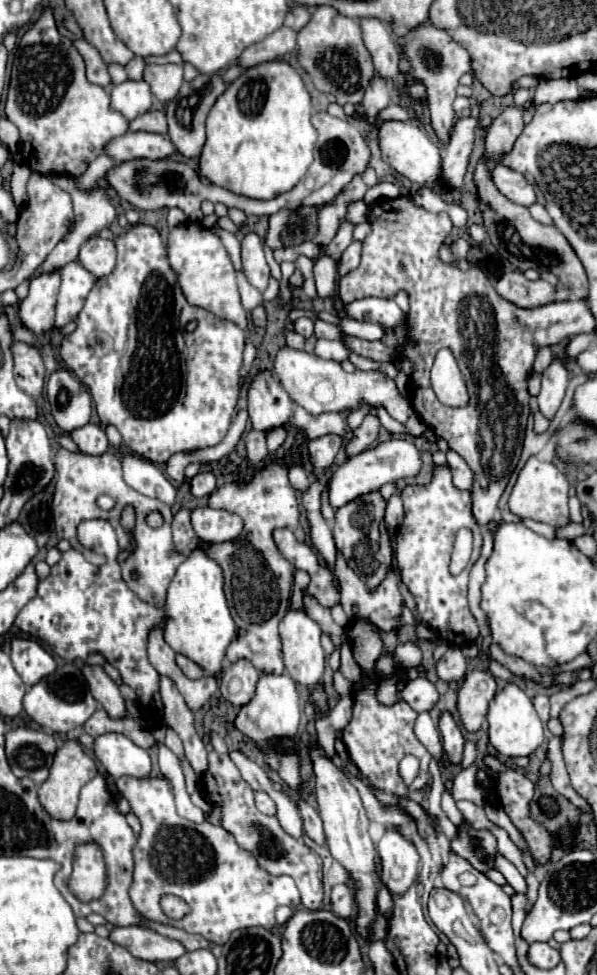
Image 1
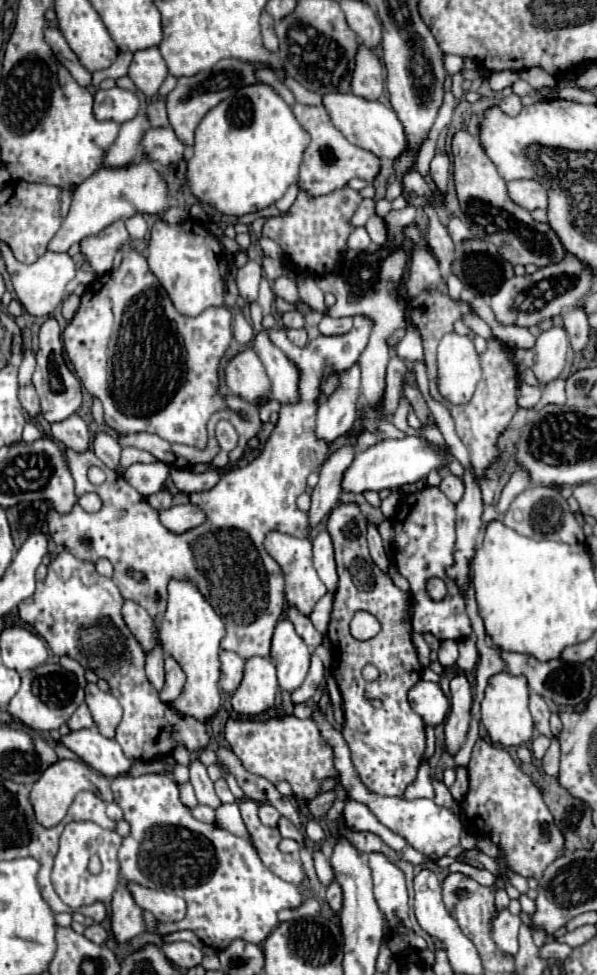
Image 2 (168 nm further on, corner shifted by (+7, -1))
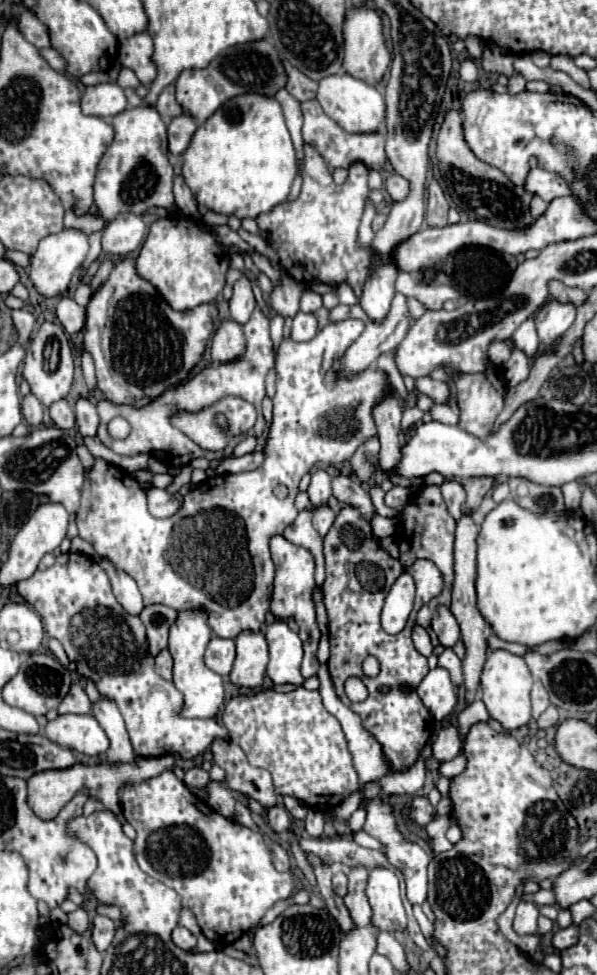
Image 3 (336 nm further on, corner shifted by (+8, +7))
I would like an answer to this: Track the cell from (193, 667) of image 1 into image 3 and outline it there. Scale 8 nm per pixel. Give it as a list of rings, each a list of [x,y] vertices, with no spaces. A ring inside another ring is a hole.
[[[167,648],[161,650],[161,654],[155,658],[155,670],[165,680],[173,680],[173,658],[171,658]]]

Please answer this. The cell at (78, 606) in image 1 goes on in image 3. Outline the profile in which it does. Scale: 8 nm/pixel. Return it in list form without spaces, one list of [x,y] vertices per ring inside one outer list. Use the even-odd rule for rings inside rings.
[[[81,552],[59,554],[51,568],[43,572],[37,570],[33,578],[19,582],[17,590],[25,598],[25,602],[39,612],[45,632],[63,644],[69,660],[73,660],[79,666],[81,662],[85,662],[85,668],[77,668],[77,672],[85,678],[91,678],[103,696],[113,698],[117,702],[137,756],[151,758],[179,752],[183,758],[195,758],[203,754],[211,746],[211,742],[221,734],[221,726],[215,720],[189,720],[181,716],[183,694],[173,686],[173,682],[163,680],[153,670],[153,658],[149,656],[143,622],[139,620],[139,616],[125,614],[125,610],[111,592],[107,572],[97,562],[93,562],[93,558]]]

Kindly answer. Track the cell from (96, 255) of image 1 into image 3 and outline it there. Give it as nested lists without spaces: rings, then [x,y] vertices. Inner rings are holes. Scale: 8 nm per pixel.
[[[117,214],[117,218],[113,218],[103,230],[103,236],[101,236],[103,252],[111,256],[113,254],[127,256],[141,246],[143,236],[145,236],[145,224],[141,216]]]

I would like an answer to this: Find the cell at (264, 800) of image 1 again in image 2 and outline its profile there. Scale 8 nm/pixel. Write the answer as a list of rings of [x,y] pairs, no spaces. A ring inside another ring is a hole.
[[[262,804],[260,810],[258,810],[258,816],[262,820],[264,826],[278,826],[278,820],[280,820],[280,814],[276,808],[272,808],[270,804]]]

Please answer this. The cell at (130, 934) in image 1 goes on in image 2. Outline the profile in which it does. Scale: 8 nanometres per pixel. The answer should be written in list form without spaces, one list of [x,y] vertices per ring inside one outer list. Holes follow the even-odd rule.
[[[92,924],[92,926],[86,926],[84,930],[84,936],[88,940],[92,940],[94,944],[102,944],[104,940],[108,940],[108,932],[100,926],[100,924]]]

